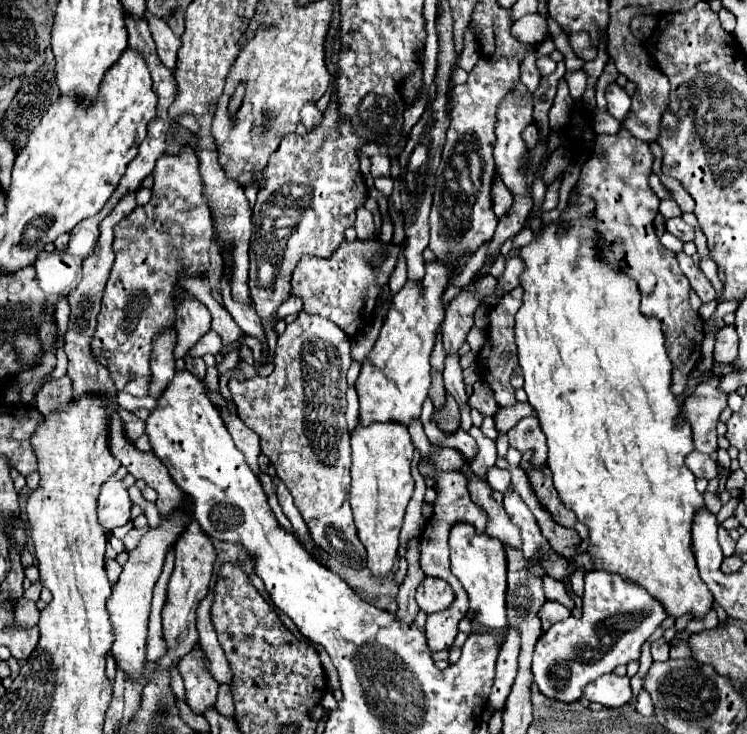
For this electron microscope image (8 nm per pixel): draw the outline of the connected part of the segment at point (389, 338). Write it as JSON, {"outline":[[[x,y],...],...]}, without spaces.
{"outline":[[[435,260],[433,264],[427,264],[427,274],[421,284],[407,282],[393,296],[393,304],[375,348],[363,360],[361,374],[355,382],[359,396],[359,420],[363,426],[373,422],[397,422],[401,426],[409,426],[413,420],[419,420],[421,406],[431,386],[429,356],[435,344],[435,332],[445,318],[441,294],[449,276],[451,268]]]}

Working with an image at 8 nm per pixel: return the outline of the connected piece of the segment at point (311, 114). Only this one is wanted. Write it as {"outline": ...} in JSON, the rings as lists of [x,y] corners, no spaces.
{"outline":[[[305,104],[303,110],[301,110],[301,122],[303,122],[309,130],[313,130],[315,126],[319,126],[319,124],[323,122],[323,114],[317,110],[315,104]]]}

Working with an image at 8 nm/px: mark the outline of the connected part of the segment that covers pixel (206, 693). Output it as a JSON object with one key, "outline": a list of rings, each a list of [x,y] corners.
{"outline":[[[197,644],[187,656],[183,656],[183,660],[179,660],[177,668],[183,676],[185,694],[187,694],[187,702],[191,706],[191,710],[201,714],[209,706],[213,706],[219,684],[209,672],[209,664],[201,650],[201,644]]]}

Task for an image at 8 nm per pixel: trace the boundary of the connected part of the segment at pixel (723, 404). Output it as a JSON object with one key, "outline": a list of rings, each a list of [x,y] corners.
{"outline":[[[713,374],[707,382],[701,382],[693,396],[685,398],[683,414],[691,422],[695,450],[711,454],[717,450],[717,420],[727,408],[727,394],[719,390],[721,376]]]}

